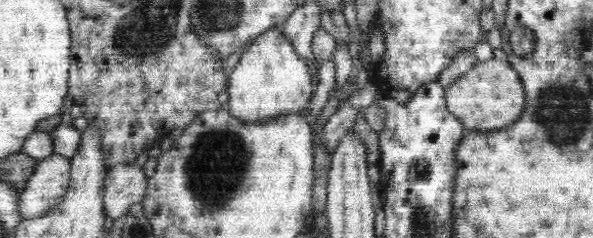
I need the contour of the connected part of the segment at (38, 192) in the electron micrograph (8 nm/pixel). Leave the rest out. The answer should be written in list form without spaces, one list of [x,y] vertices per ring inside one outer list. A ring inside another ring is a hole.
[[[57,154],[38,160],[34,175],[28,179],[28,183],[21,190],[19,200],[17,201],[21,220],[38,218],[48,214],[52,208],[55,208],[63,201],[63,198],[68,193],[70,181],[71,160]]]

